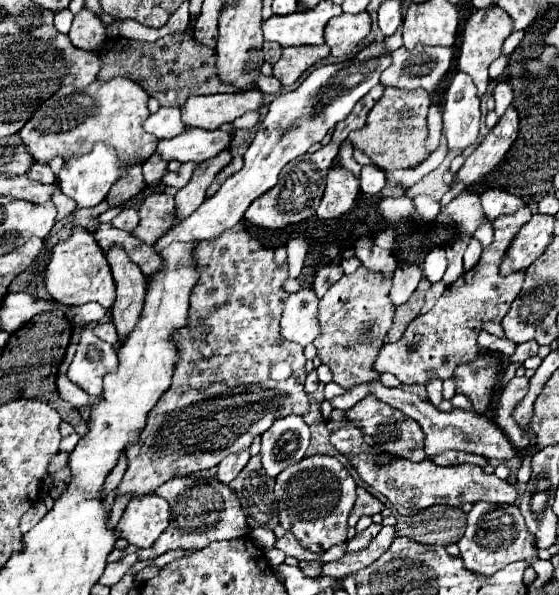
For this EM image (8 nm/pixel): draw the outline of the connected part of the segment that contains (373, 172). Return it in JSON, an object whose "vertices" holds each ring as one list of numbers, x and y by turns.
{"vertices":[[363,166,361,170,361,192,363,194,379,194,385,186,385,172,375,166]]}

